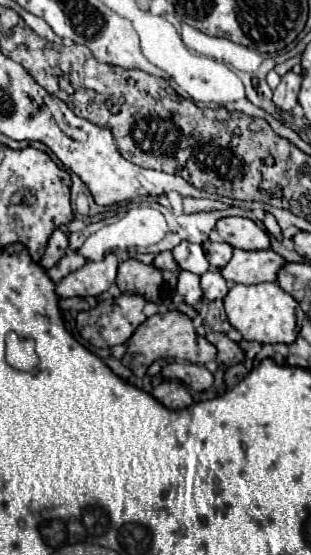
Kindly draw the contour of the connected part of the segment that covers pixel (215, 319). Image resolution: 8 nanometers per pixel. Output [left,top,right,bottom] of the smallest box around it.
[199,301,233,333]

